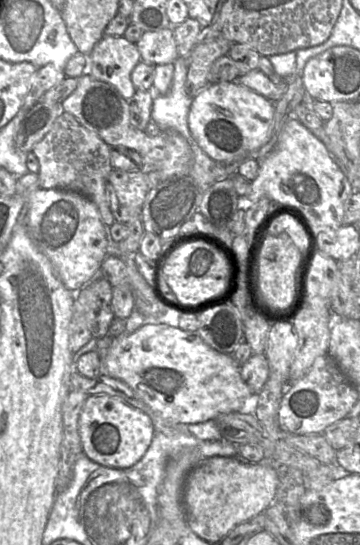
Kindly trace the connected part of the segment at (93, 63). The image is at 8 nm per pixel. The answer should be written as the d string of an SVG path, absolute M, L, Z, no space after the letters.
M104 35L86 56L86 73L114 86L126 100L134 95L136 88L132 84L131 73L141 61L136 44L123 36Z

